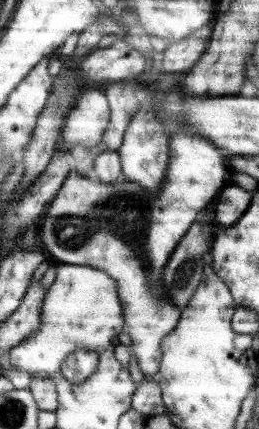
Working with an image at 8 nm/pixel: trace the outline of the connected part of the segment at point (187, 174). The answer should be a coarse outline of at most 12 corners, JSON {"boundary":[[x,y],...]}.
{"boundary":[[177,129],[156,195],[69,171],[36,226],[48,259],[113,277],[156,377],[182,311],[161,282],[231,167]]}

